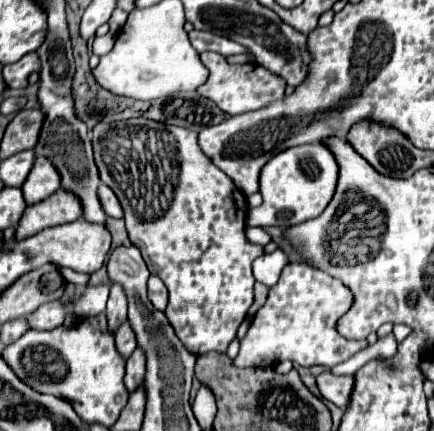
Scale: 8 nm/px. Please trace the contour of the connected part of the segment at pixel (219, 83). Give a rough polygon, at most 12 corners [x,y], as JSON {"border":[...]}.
{"border":[[201,54],[209,82],[197,92],[227,114],[283,98],[285,82],[263,66],[231,66]]}

